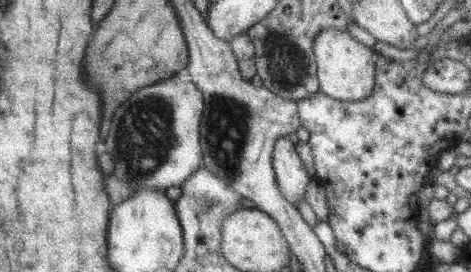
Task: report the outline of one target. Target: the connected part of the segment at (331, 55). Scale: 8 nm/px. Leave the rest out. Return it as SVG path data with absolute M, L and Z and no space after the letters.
M326 28L315 36L313 53L317 62L319 91L335 100L362 102L366 100L375 86L376 55L371 47L350 36L348 30Z

